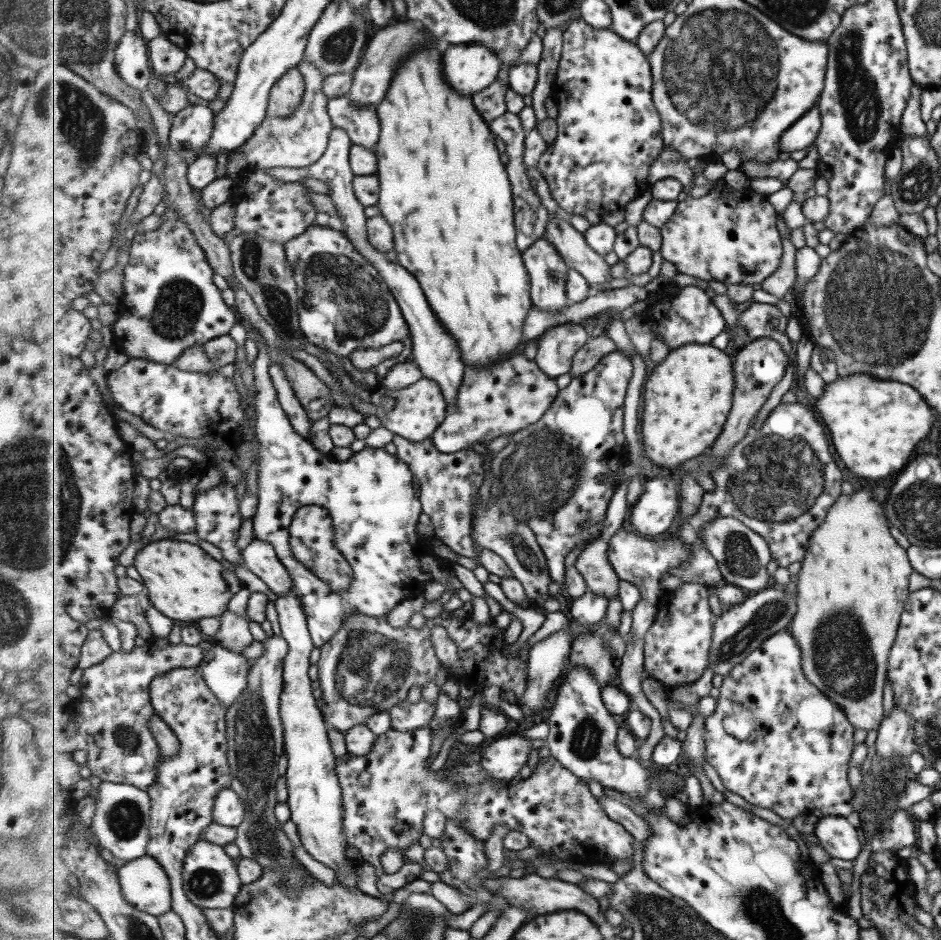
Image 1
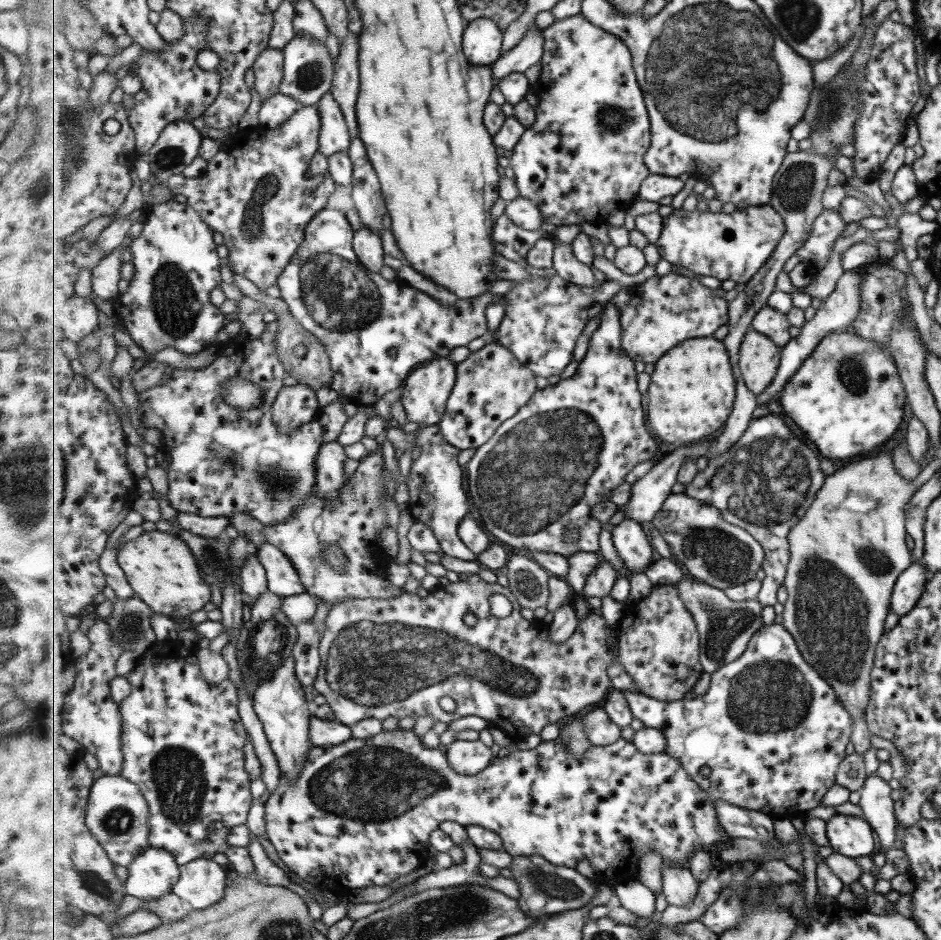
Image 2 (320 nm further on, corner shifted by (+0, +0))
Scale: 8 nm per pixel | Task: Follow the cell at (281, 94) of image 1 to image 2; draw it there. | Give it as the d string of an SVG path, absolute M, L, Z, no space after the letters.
M268 48L258 58L253 67L254 90L264 98L264 102L278 95L285 78L284 52Z

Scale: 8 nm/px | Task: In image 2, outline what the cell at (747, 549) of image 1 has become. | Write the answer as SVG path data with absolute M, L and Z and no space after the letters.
M685 492L671 493L655 515L652 524L657 527L668 544L674 561L679 563L688 575L714 588L727 590L749 583L757 576L757 572L762 570L765 562L766 550L746 529L736 524L729 524L723 518L721 510L715 505L706 505L702 500L691 498Z

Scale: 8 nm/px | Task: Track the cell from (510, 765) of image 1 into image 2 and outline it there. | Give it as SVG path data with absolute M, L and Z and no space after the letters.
M477 739L456 740L444 747L449 755L450 765L463 775L476 775L493 763L493 750Z

